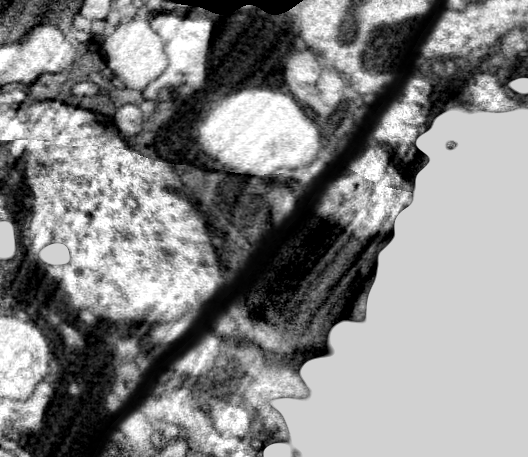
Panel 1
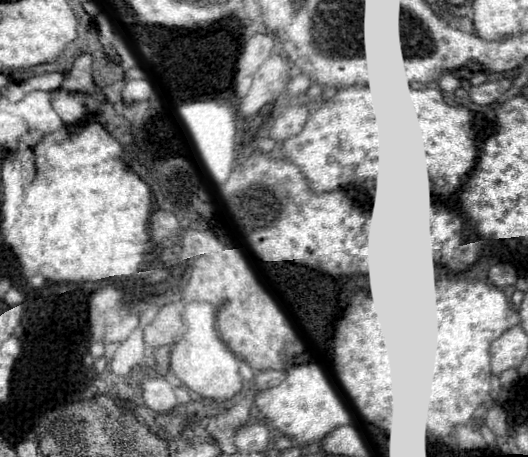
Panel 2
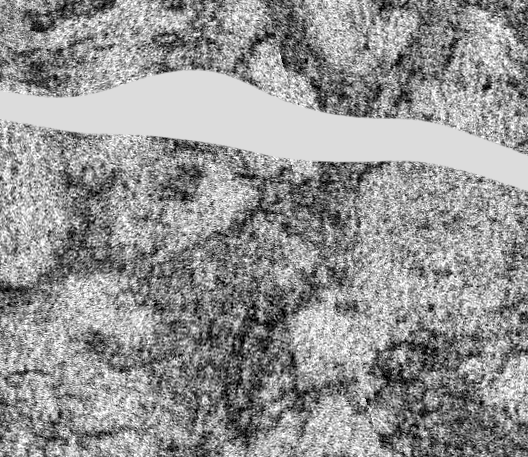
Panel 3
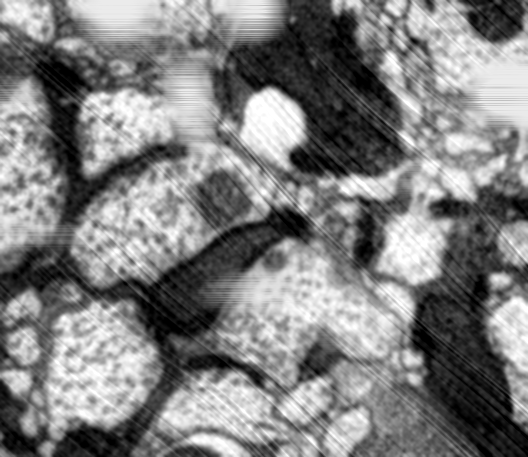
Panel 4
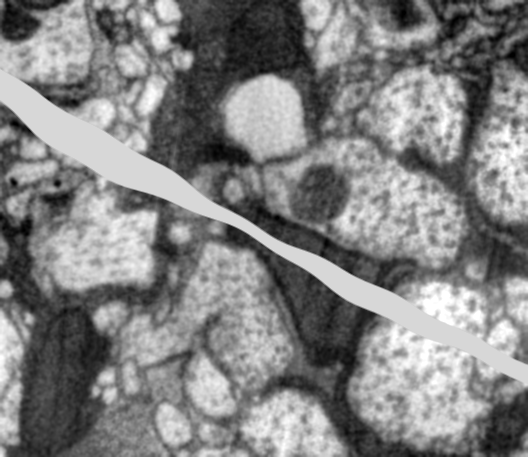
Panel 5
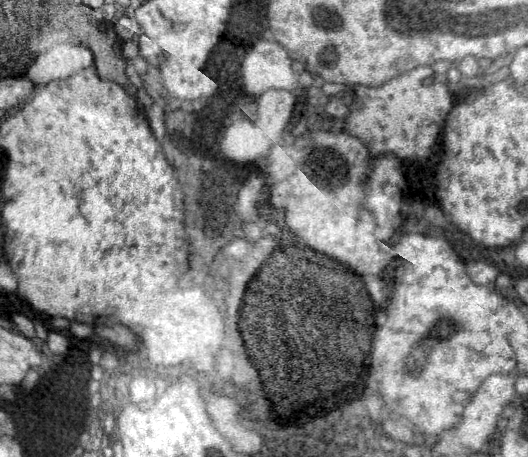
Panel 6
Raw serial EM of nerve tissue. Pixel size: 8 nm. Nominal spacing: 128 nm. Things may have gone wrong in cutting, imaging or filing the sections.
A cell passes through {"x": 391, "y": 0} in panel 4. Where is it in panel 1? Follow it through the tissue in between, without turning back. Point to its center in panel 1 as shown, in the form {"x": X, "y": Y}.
{"x": 97, "y": 6}

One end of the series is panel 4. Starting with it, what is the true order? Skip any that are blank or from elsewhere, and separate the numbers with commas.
4, 5, 2, 1, 3, 6

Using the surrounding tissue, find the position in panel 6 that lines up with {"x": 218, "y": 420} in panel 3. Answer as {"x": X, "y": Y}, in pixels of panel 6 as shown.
{"x": 309, "y": 402}

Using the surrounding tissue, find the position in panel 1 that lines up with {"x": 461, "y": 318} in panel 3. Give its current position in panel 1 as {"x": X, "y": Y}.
{"x": 97, "y": 296}

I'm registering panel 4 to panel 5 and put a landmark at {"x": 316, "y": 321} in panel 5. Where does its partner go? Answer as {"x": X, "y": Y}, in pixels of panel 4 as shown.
{"x": 203, "y": 312}

